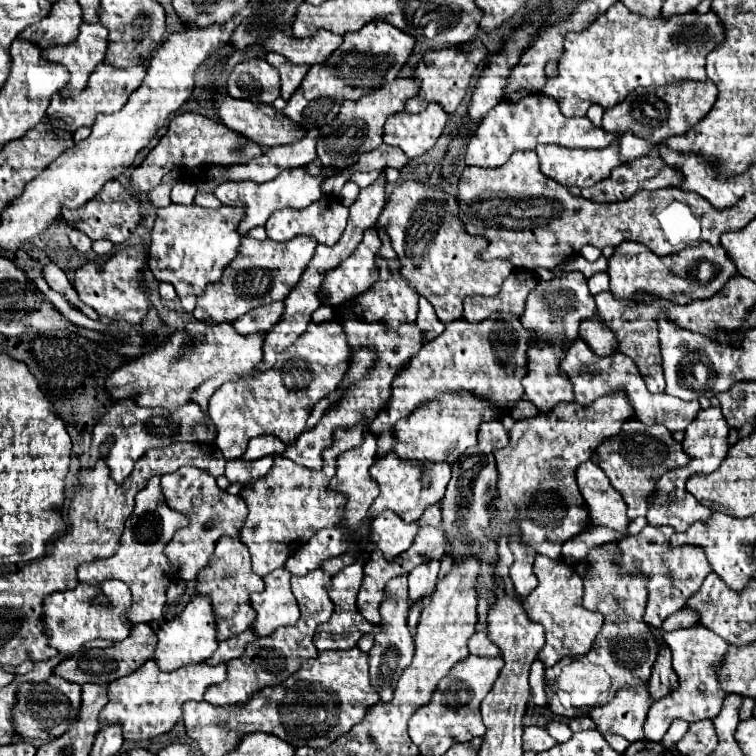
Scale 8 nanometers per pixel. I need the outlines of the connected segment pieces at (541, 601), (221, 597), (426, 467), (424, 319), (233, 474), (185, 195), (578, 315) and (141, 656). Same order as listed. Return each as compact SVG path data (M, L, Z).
M544 555L534 557L534 575L538 577L538 587L524 599L524 607L536 623L542 623L546 629L546 645L542 647L538 659L544 667L552 667L564 657L584 655L590 651L594 635L602 627L602 615L596 611L586 611L582 607L582 579L580 575L564 565L560 559L548 559Z
M222 537L216 543L216 551L210 557L206 569L202 569L196 577L196 593L200 597L208 597L212 601L212 609L216 615L216 641L222 643L246 629L250 629L254 621L254 609L250 607L250 593L262 591L264 581L262 577L254 575L250 569L250 553L238 541L230 537Z
M394 453L376 459L376 463L370 467L370 477L378 483L380 495L372 503L368 515L376 517L384 509L392 509L396 515L400 515L406 523L418 521L420 515L428 505L440 503L440 499L446 493L448 481L450 481L450 465L446 463L418 463L418 461L404 461L398 459Z
M420 299L420 311L418 311L416 325L422 331L424 341L430 341L430 337L434 339L444 331L444 325L438 321L438 317L434 313L434 307L426 299Z
M262 457L262 459L256 459L256 461L244 461L244 459L234 459L234 461L228 461L226 463L226 479L230 483L252 483L252 481L258 481L262 479L272 467L272 457Z
M178 180L171 190L170 197L173 203L191 205L197 192L197 186L194 182Z
M580 271L564 273L550 281L538 281L534 291L526 299L526 309L520 315L520 321L526 329L534 331L534 339L528 347L528 375L522 379L526 389L524 399L528 399L540 413L552 411L558 403L572 403L574 391L570 387L568 375L560 371L562 355L566 355L568 345L578 337L578 325L582 319L588 319L596 313L594 297L588 291L586 277Z
M134 625L130 629L130 635L124 641L118 641L112 647L106 647L106 649L88 649L82 655L70 657L70 659L62 661L54 669L54 673L62 675L64 679L70 679L72 683L78 683L78 685L84 685L84 683L112 683L114 679L120 679L122 675L128 675L130 671L138 669L144 661L152 659L154 639L156 639L156 633L148 625Z

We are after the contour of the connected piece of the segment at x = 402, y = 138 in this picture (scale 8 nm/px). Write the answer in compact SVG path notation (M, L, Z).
M430 103L422 113L398 113L386 121L384 143L398 147L408 159L424 155L442 135L448 115L436 103Z

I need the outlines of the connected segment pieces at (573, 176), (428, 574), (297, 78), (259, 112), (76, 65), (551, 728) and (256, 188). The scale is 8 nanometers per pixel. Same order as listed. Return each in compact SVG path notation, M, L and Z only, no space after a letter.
M610 143L610 147L600 149L600 151L588 151L588 149L566 149L560 145L538 145L536 147L538 159L540 159L540 171L558 181L564 187L592 187L600 179L606 179L610 171L622 163L618 163L618 145Z
M430 561L430 563L422 563L418 565L414 571L410 571L408 575L408 603L420 603L424 597L430 597L434 593L434 587L438 583L438 571L440 571L440 563L438 561Z
M268 53L266 61L276 67L280 71L280 79L282 79L282 99L288 101L292 97L292 93L300 87L304 75L308 73L308 65L294 65L288 59L284 59L278 53Z
M214 93L214 101L216 101L216 109L218 109L218 115L224 121L224 125L228 129L244 135L246 139L258 143L260 147L288 145L288 143L294 143L294 141L298 141L298 139L302 139L306 135L306 129L298 127L298 123L290 121L282 111L278 111L272 105L244 103L244 99L234 99L230 95L220 95L220 93Z
M82 23L80 35L74 43L66 47L50 47L42 51L42 59L52 63L62 63L70 71L68 91L78 93L86 87L90 73L98 63L104 61L108 49L108 31L100 23Z
M548 723L548 733L560 743L560 741L568 741L570 737L572 737L572 731L570 731L570 727L566 725L566 723Z
M302 167L298 169L290 169L290 171L282 171L282 175L278 175L276 179L272 179L270 183L254 183L254 181L228 181L228 183L220 183L214 191L214 195L224 203L224 205L232 205L232 207L244 207L244 219L238 225L238 233L246 235L252 227L258 225L266 225L268 217L284 207L292 207L292 209L304 209L310 203L318 201L322 197L320 191L320 183L324 181L324 177L312 177L308 175Z

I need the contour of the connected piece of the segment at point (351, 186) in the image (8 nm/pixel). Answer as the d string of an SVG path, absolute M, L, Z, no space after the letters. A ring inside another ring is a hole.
M348 181L348 183L342 187L342 191L340 191L338 199L342 199L342 203L346 203L346 207L350 207L350 205L356 201L356 197L358 197L358 191L360 191L360 187L358 187L356 183Z

